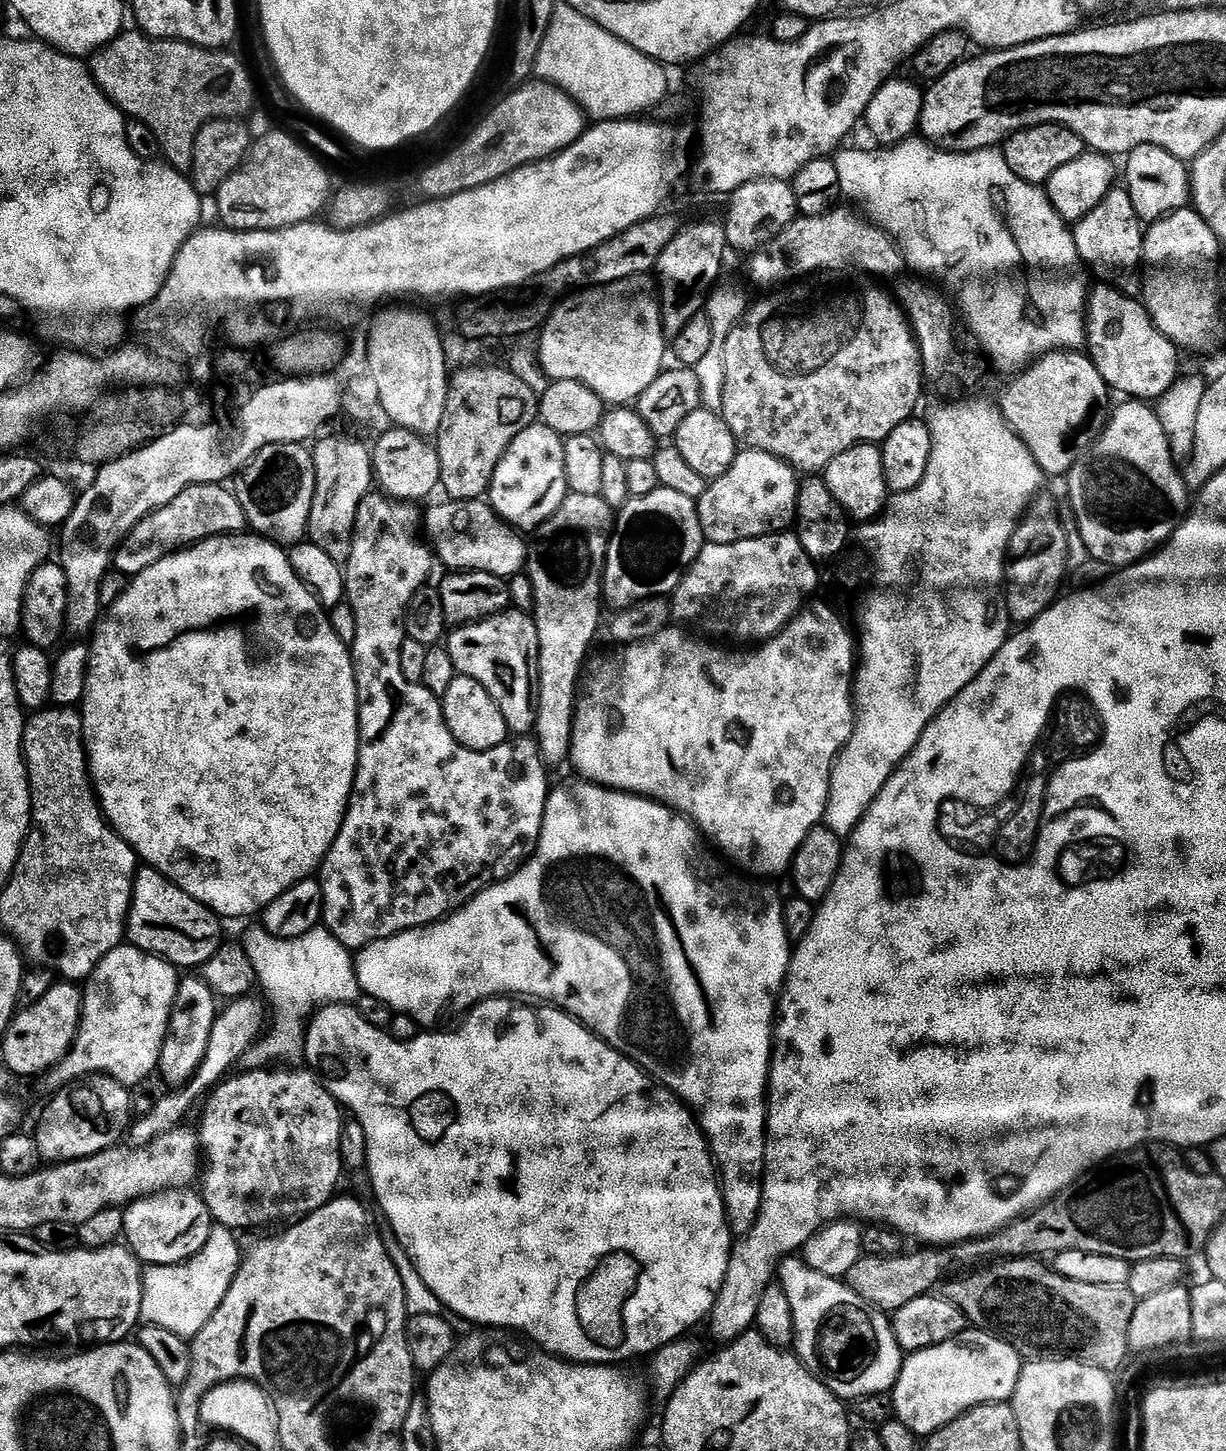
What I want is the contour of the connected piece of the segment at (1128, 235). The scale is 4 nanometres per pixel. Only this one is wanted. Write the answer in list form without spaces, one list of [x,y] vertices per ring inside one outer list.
[[[1116,186],[1104,195],[1094,210],[1090,210],[1090,214],[1086,214],[1086,218],[1075,221],[1072,237],[1078,246],[1083,267],[1093,277],[1096,275],[1097,281],[1131,293],[1142,284],[1141,277],[1136,277],[1136,271],[1142,268],[1145,231],[1138,210],[1134,210],[1134,202],[1130,202],[1130,194],[1123,187]]]

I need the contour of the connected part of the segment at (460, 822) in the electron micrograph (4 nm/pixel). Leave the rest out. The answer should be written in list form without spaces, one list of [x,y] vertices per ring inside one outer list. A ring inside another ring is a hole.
[[[369,494],[365,496],[364,500],[358,506],[358,518],[354,526],[354,538],[352,539],[352,549],[350,550],[350,558],[348,563],[343,565],[344,569],[344,591],[346,593],[347,603],[352,605],[354,610],[354,618],[358,622],[358,634],[354,638],[354,642],[350,646],[352,653],[352,665],[354,666],[354,674],[356,675],[356,697],[360,703],[360,753],[358,754],[358,766],[356,767],[356,781],[352,787],[352,796],[348,800],[348,811],[344,814],[344,821],[340,827],[338,838],[334,842],[334,846],[330,846],[328,857],[324,859],[323,864],[318,869],[318,879],[320,881],[320,889],[324,895],[324,919],[322,921],[323,927],[334,934],[334,938],[338,938],[338,942],[342,942],[349,950],[359,950],[367,948],[369,944],[378,942],[379,940],[388,940],[391,936],[397,936],[400,932],[409,932],[411,928],[426,928],[429,924],[435,924],[444,919],[446,916],[451,916],[452,913],[463,908],[469,900],[473,900],[479,892],[483,892],[489,884],[493,883],[494,876],[492,871],[496,868],[496,863],[507,854],[511,848],[516,848],[520,844],[520,840],[529,840],[535,842],[540,839],[540,831],[544,825],[544,811],[548,805],[548,793],[550,791],[550,783],[548,784],[549,769],[546,767],[543,760],[540,759],[540,746],[532,738],[512,738],[505,742],[502,746],[498,746],[494,750],[486,750],[485,752],[475,752],[466,746],[462,746],[454,738],[454,734],[450,734],[450,730],[444,721],[444,710],[441,701],[434,694],[430,694],[430,690],[426,690],[423,684],[415,684],[414,682],[406,682],[406,678],[402,675],[402,662],[400,661],[400,647],[406,638],[405,633],[405,616],[407,608],[410,606],[411,599],[414,598],[420,588],[425,587],[429,583],[428,572],[424,568],[420,568],[416,572],[416,576],[412,576],[412,572],[408,569],[408,556],[404,552],[414,552],[418,548],[418,540],[416,538],[416,528],[418,532],[418,523],[421,521],[422,512],[415,503],[405,502],[403,500],[393,500],[390,496],[383,494]]]

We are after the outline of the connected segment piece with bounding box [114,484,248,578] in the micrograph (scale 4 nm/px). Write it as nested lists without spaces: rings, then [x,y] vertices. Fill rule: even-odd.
[[[199,484],[190,486],[174,498],[166,506],[156,508],[153,512],[141,515],[130,530],[120,547],[116,549],[114,568],[131,578],[142,574],[154,562],[162,562],[162,558],[181,551],[201,540],[211,540],[214,536],[240,534],[248,528],[248,519],[238,502],[235,491],[229,490],[224,484]]]

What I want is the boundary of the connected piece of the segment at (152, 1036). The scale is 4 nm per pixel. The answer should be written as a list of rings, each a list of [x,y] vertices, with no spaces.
[[[128,942],[110,950],[110,954],[102,958],[83,985],[84,1005],[76,1041],[65,1054],[63,1062],[52,1069],[50,1079],[60,1084],[56,1086],[68,1086],[90,1076],[108,1076],[120,1084],[133,1086],[142,1083],[151,1072],[153,1075],[160,1067],[162,1046],[172,1020],[172,1007],[180,981],[176,965],[168,963],[161,956],[151,956],[149,952],[134,948]]]

